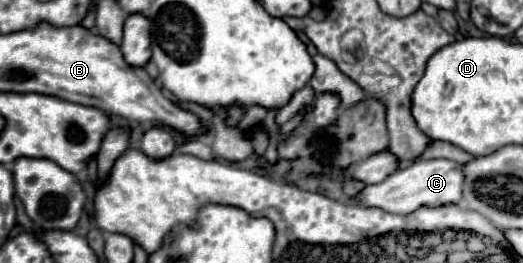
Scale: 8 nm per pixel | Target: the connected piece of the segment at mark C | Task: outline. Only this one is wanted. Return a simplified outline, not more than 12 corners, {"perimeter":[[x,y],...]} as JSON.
{"perimeter":[[417,161],[351,201],[407,215],[459,203],[463,165]]}

